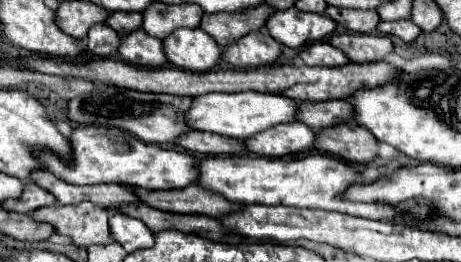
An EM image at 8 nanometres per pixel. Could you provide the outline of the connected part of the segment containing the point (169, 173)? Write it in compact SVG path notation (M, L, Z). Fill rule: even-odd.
M78 126L72 132L72 150L74 150L74 164L68 166L60 162L54 154L42 152L42 162L48 166L52 174L70 182L70 184L122 184L122 186L136 186L146 190L182 190L186 186L198 184L200 160L176 152L164 150L158 144L146 144L138 140L134 134L128 134L120 128L104 128L104 126Z

